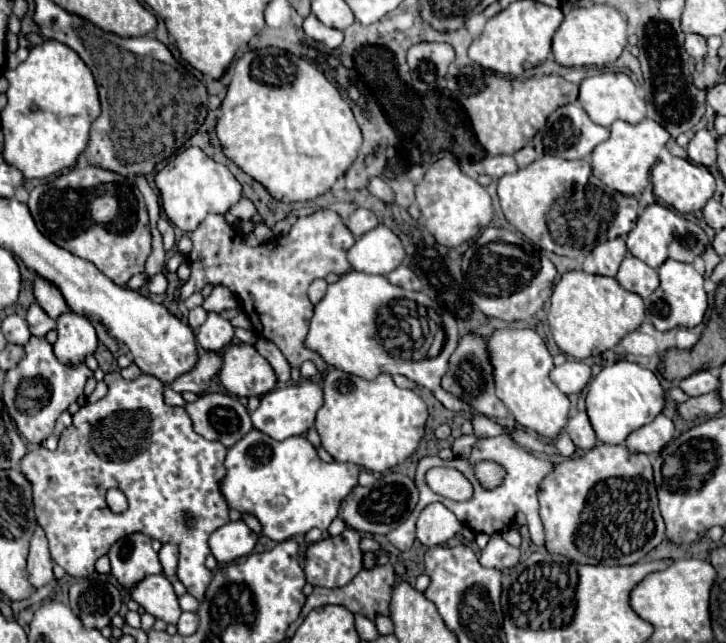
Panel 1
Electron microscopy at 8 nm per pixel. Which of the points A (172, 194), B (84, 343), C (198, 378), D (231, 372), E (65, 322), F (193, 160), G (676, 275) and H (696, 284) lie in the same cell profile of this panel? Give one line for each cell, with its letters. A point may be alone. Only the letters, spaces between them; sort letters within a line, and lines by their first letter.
A F
B E
C
D
G H

